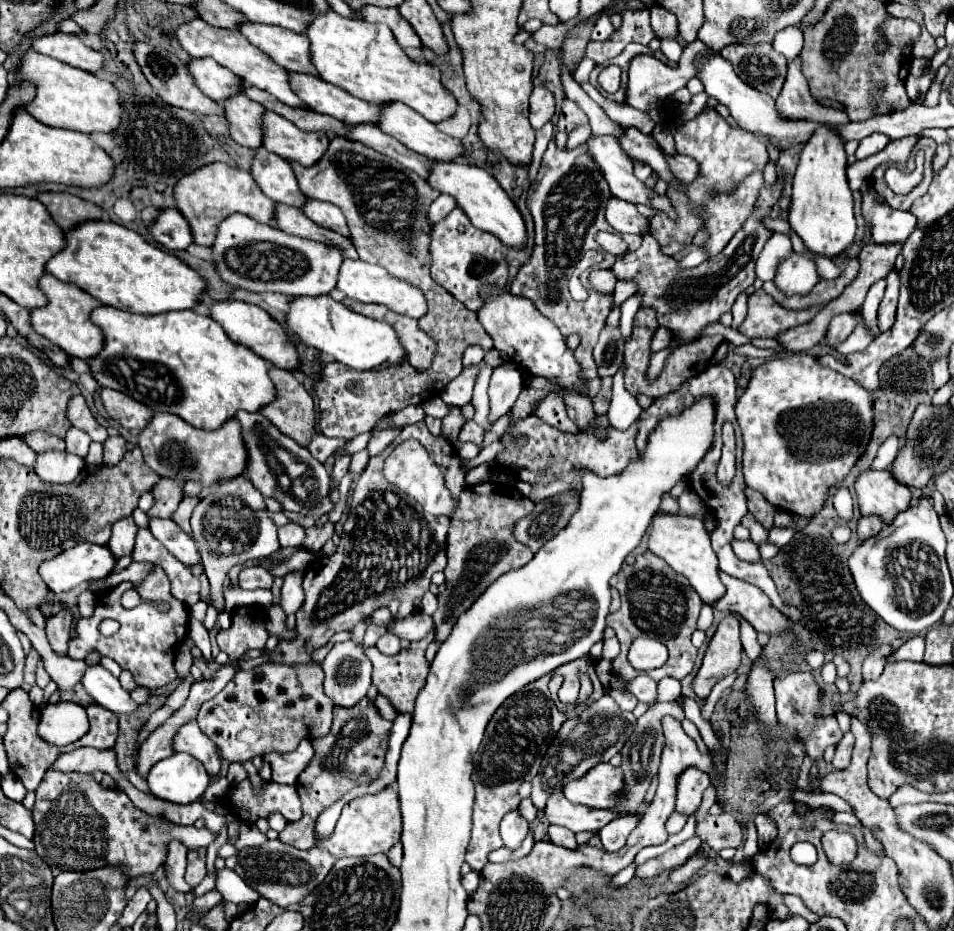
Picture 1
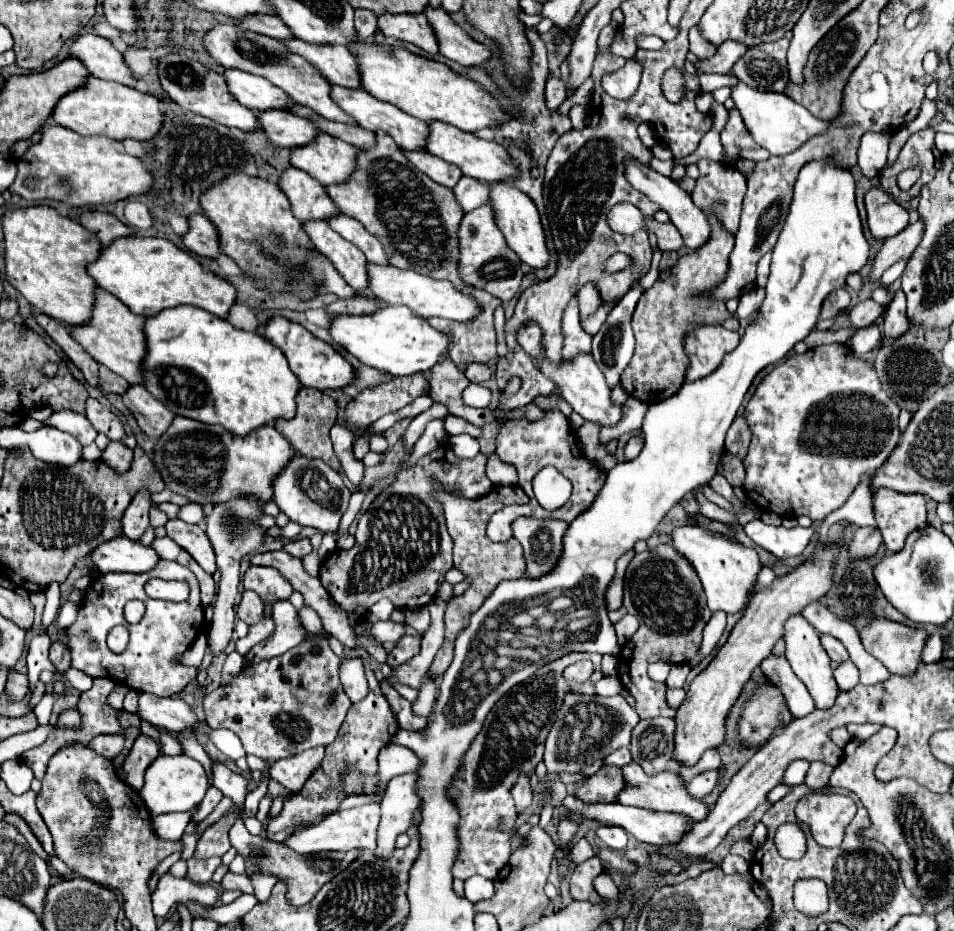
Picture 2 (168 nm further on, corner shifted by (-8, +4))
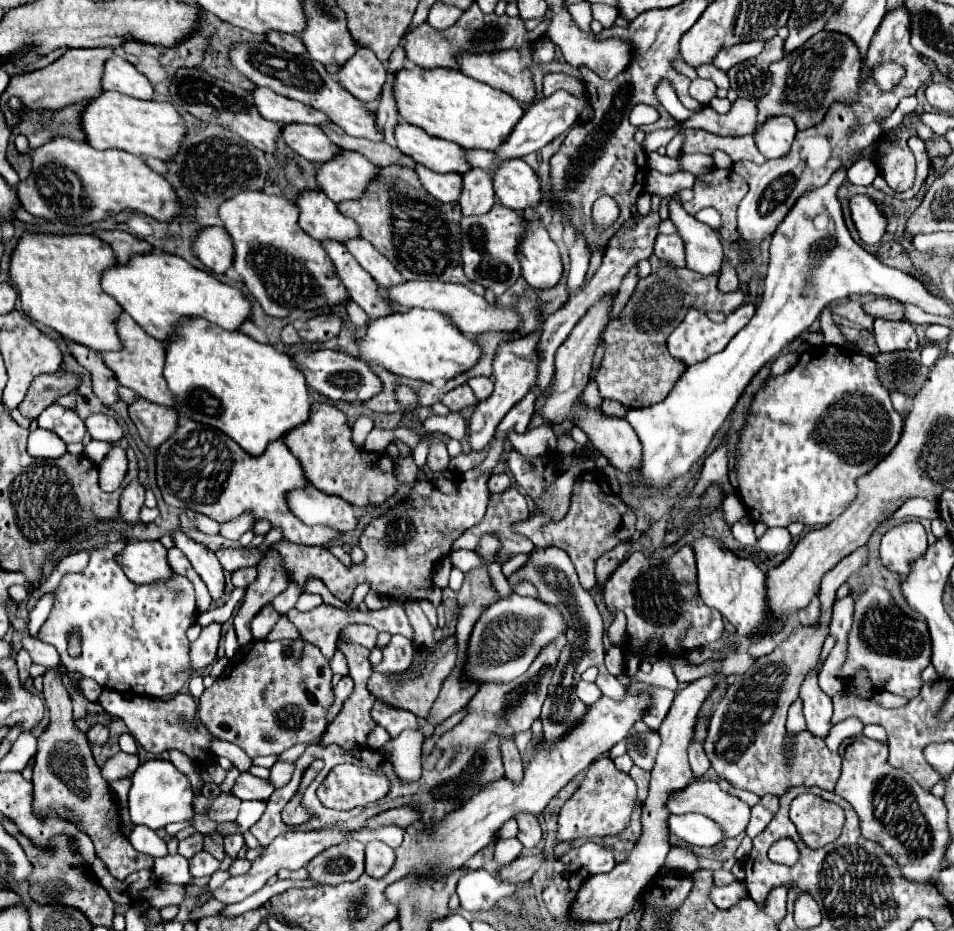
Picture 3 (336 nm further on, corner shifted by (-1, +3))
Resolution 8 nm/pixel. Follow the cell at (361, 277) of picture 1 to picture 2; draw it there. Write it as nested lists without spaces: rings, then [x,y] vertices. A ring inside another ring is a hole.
[[[368,263],[368,289],[384,303],[388,305],[404,305],[412,309],[416,315],[428,319],[428,317],[444,317],[444,319],[454,319],[454,321],[468,321],[478,313],[478,303],[460,291],[452,287],[450,281],[436,281],[428,275],[408,271],[408,269],[398,269],[394,265],[378,265],[378,263]]]

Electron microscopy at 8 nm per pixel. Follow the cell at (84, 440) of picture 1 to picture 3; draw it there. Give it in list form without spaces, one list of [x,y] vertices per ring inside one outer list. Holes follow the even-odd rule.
[[[53,404],[47,406],[41,416],[37,418],[39,426],[45,430],[55,432],[65,444],[71,442],[81,442],[83,434],[85,434],[85,424],[83,420],[75,414],[75,410],[63,408],[61,404]]]

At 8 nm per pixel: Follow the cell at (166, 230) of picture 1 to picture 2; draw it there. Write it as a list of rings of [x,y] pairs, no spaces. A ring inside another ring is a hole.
[[[200,213],[188,217],[188,231],[182,235],[182,241],[188,251],[202,257],[216,257],[220,253],[216,245],[216,227]]]

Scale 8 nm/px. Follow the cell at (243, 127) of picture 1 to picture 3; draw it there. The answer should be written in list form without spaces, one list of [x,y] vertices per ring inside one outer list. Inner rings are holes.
[[[293,124],[285,126],[281,138],[303,158],[311,162],[329,162],[333,156],[341,152],[337,144],[333,144],[319,126],[309,124]]]

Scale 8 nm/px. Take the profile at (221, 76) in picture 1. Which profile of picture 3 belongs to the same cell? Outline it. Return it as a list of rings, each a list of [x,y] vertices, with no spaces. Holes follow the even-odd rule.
[[[255,88],[251,94],[257,102],[259,114],[267,120],[273,120],[279,124],[301,122],[301,124],[315,124],[315,126],[331,122],[327,114],[323,114],[323,112],[319,112],[307,104],[301,104],[297,100],[285,98],[285,96],[277,94],[269,88]]]

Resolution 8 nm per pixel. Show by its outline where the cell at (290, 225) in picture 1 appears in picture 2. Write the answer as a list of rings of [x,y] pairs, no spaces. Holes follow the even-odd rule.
[[[312,219],[312,221],[306,221],[302,227],[308,233],[312,245],[334,263],[334,267],[346,279],[346,283],[356,293],[362,293],[368,285],[364,253],[356,245],[340,237],[336,231],[332,231],[326,221]]]

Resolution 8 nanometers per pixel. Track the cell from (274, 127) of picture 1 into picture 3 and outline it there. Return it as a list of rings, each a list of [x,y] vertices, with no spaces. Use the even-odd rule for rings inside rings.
[[[341,150],[333,162],[321,164],[317,172],[317,180],[323,192],[335,202],[341,204],[345,200],[357,200],[365,194],[371,180],[379,176],[381,168],[371,164],[365,156],[357,152]]]

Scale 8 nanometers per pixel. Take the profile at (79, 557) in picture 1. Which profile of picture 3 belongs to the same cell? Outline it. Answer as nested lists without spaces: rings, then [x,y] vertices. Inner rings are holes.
[[[129,542],[119,556],[119,564],[135,584],[167,582],[173,576],[173,570],[167,562],[167,548],[161,542]]]

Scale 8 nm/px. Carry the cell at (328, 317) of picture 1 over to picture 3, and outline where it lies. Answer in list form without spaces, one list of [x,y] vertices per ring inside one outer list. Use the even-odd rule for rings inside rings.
[[[411,308],[409,312],[397,312],[369,322],[367,334],[357,340],[357,346],[361,350],[359,356],[367,362],[377,362],[397,376],[423,382],[433,382],[437,378],[451,380],[471,370],[481,358],[481,346],[473,338],[467,338],[447,314],[423,308]]]

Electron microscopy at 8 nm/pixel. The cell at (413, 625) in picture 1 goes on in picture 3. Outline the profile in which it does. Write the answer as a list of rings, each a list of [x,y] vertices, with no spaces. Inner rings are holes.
[[[351,624],[341,630],[339,638],[349,644],[361,644],[365,648],[375,648],[377,630],[373,630],[373,626],[367,626],[367,624]]]

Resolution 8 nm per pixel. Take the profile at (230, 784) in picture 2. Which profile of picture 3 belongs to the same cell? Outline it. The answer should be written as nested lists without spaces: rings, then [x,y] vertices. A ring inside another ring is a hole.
[[[239,774],[231,792],[239,800],[269,800],[275,792],[275,786],[269,780],[261,780],[251,774]]]

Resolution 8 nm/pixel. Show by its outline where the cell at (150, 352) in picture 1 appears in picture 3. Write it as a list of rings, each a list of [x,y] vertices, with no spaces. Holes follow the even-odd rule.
[[[185,318],[175,330],[175,338],[165,342],[165,346],[167,362],[163,374],[169,390],[179,398],[177,408],[181,416],[219,428],[229,438],[233,438],[247,454],[261,456],[267,444],[281,440],[287,432],[309,420],[311,400],[305,376],[295,366],[295,362],[287,354],[279,352],[275,346],[259,344],[243,332],[221,330],[219,326],[213,326],[203,318]]]

